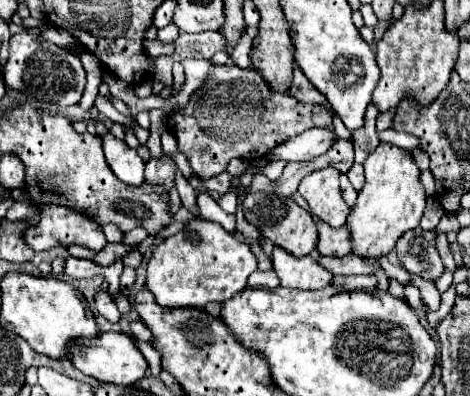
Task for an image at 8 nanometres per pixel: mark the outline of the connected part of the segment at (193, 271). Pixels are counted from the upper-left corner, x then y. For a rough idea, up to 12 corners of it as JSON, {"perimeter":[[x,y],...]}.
{"perimeter":[[191,220],[147,264],[161,306],[203,308],[247,286],[257,258]]}

